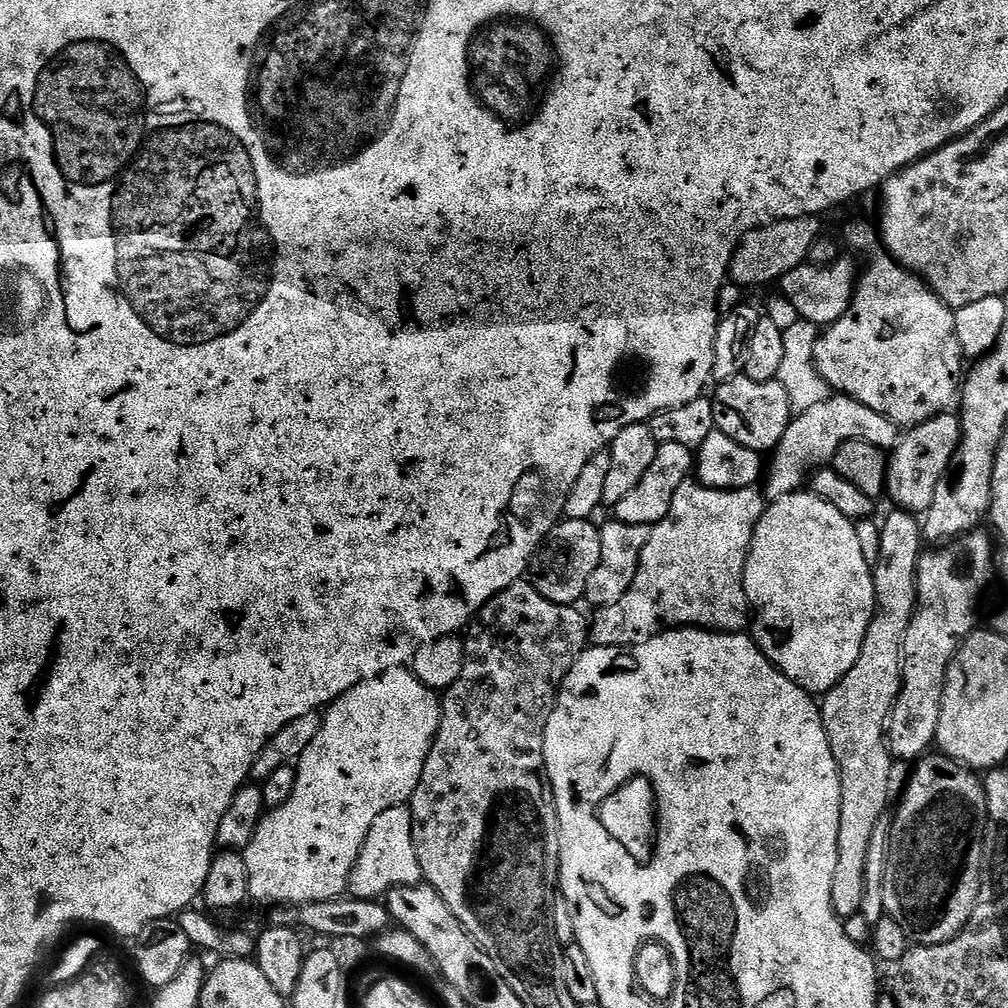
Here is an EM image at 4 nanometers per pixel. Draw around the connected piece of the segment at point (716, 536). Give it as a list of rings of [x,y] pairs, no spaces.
[[[689,482],[678,486],[678,494],[674,494],[674,502],[670,502],[670,514],[662,522],[651,525],[652,533],[642,550],[642,558],[638,562],[638,574],[634,574],[634,582],[618,602],[605,608],[595,609],[590,620],[590,640],[598,648],[632,648],[636,644],[646,642],[658,634],[667,632],[669,628],[707,628],[713,632],[744,632],[750,624],[750,605],[744,589],[744,567],[748,551],[754,538],[754,530],[762,518],[766,507],[766,496],[759,487],[737,488],[734,492],[723,492],[717,488],[708,488],[699,482]]]

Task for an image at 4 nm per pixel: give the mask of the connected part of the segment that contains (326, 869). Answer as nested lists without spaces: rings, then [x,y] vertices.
[[[407,667],[394,668],[383,676],[370,678],[366,682],[354,686],[349,692],[342,694],[336,701],[329,704],[323,713],[318,734],[314,734],[314,742],[310,742],[310,746],[306,746],[306,750],[295,765],[294,794],[290,794],[290,798],[282,806],[271,809],[265,815],[254,838],[242,849],[249,875],[249,897],[253,901],[256,899],[260,904],[270,904],[269,906],[299,906],[341,899],[348,892],[348,879],[358,862],[358,854],[366,842],[366,834],[370,834],[370,826],[374,826],[374,818],[378,818],[378,814],[382,814],[382,810],[390,810],[399,804],[407,805],[412,799],[414,790],[420,785],[420,779],[424,773],[424,763],[440,729],[441,711],[442,700],[437,689],[428,688]]]

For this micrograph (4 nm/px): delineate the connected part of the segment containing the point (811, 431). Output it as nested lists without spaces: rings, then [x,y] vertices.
[[[843,394],[829,395],[827,400],[818,402],[818,406],[810,406],[799,413],[782,434],[782,442],[771,453],[766,464],[766,496],[769,501],[782,498],[791,492],[801,491],[809,483],[813,472],[831,465],[836,459],[836,451],[851,440],[865,440],[881,450],[896,447],[902,435],[901,425],[895,424],[886,414],[878,414],[878,410],[870,410],[870,406],[862,406],[854,398]]]

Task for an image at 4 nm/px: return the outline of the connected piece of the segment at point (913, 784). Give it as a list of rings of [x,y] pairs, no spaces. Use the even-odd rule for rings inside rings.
[[[925,754],[915,761],[912,777],[904,788],[904,797],[896,808],[896,816],[891,817],[892,837],[890,838],[890,854],[888,855],[888,869],[886,870],[886,882],[884,883],[884,910],[899,922],[908,931],[909,941],[917,945],[944,944],[952,940],[963,928],[968,925],[968,919],[972,917],[974,906],[978,902],[980,885],[984,882],[984,839],[988,833],[988,807],[986,806],[986,790],[984,781],[973,769],[960,764],[956,760],[943,754]]]

